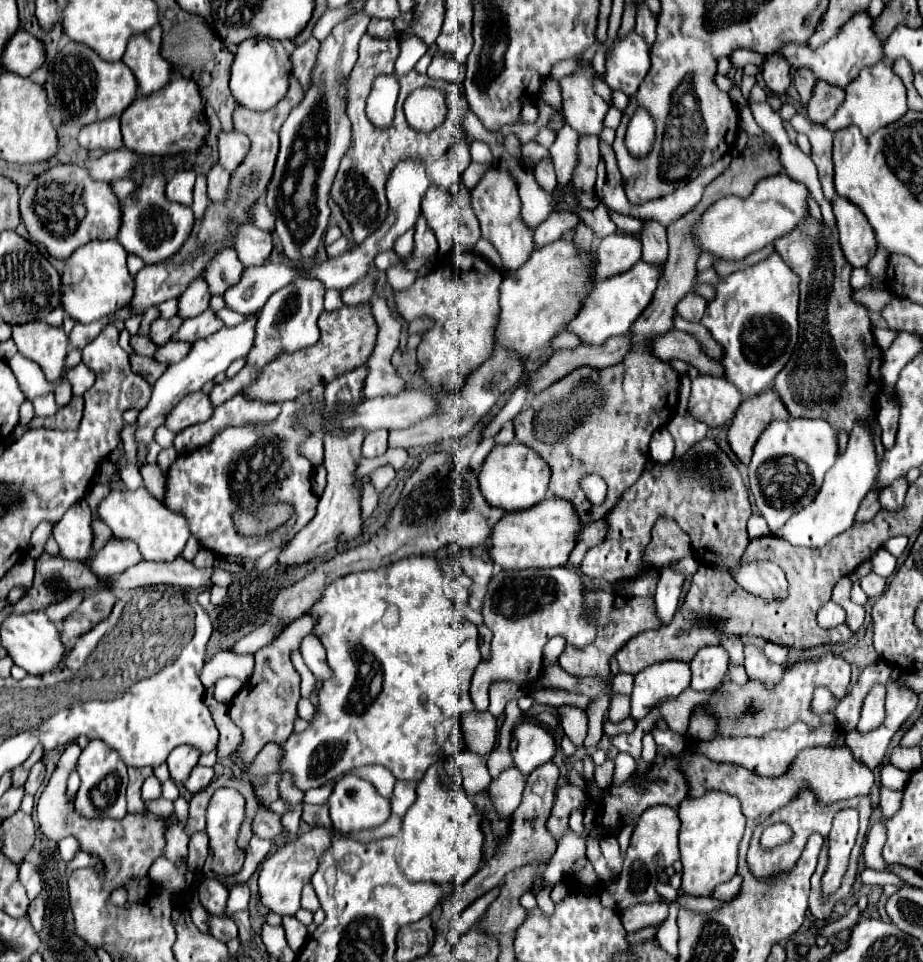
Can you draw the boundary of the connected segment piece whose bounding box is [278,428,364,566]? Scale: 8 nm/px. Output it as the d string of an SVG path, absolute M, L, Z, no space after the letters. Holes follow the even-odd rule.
M322 428L318 436L324 440L326 448L326 458L324 458L324 468L328 470L328 484L324 488L324 494L318 500L316 516L312 522L308 522L290 542L288 548L280 554L278 562L282 566L296 566L302 562L308 562L316 556L324 556L332 552L338 542L342 540L352 540L360 536L362 532L362 520L360 520L360 498L362 492L358 490L358 462L362 458L362 440L364 440L364 430L362 428L352 428L350 432L344 432L340 436L334 436L332 430ZM330 512L330 514L328 514Z

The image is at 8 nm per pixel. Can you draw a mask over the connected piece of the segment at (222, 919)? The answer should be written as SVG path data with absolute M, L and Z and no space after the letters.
M212 916L210 918L210 922L208 922L208 926L210 926L210 934L216 938L216 940L220 940L220 942L230 942L230 940L234 940L236 936L238 936L238 926L236 926L236 922L232 920L232 918L226 918L226 916Z

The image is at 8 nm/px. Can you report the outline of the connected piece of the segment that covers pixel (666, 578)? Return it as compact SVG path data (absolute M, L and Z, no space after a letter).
M664 568L660 572L660 580L658 580L658 588L656 588L656 614L662 622L662 626L668 626L676 614L678 608L678 598L680 598L680 588L684 584L684 576Z

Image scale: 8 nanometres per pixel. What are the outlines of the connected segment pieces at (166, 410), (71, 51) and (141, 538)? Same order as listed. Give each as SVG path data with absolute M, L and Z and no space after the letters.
M252 316L248 322L240 324L240 326L234 326L234 328L222 328L220 332L208 336L208 338L200 338L194 342L194 348L190 350L190 354L176 362L176 364L170 364L166 368L166 372L158 378L158 382L154 384L152 388L152 398L150 402L146 404L146 408L142 408L138 412L138 418L136 418L136 432L134 432L134 438L136 438L136 448L138 448L138 462L144 464L144 458L146 458L146 446L154 440L154 434L156 434L156 428L162 426L168 418L168 414L176 408L176 404L190 392L196 392L200 390L208 380L212 380L216 374L224 372L232 360L236 358L246 358L248 350L252 348L252 340L254 340L254 326L256 326L256 316Z
M68 42L48 64L46 92L50 104L62 114L64 130L80 130L86 124L120 116L136 96L136 78L124 62L104 62L84 44Z
M138 488L136 492L110 492L108 498L98 506L98 516L112 528L114 536L136 540L142 558L150 562L171 562L180 557L188 538L190 524L184 514L170 512L162 500L152 496L146 488Z

